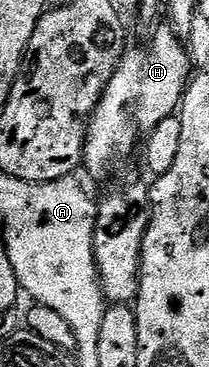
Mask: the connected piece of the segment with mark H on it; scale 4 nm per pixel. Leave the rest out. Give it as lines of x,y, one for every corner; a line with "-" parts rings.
162,27
153,33
155,36
147,48
130,46
123,51
118,68
112,74
90,120
90,128
86,131
84,168
98,180
108,179
133,154
143,134
149,134
153,128
160,126
160,122
164,122
164,118
179,111
192,79
192,65
187,45
173,28

